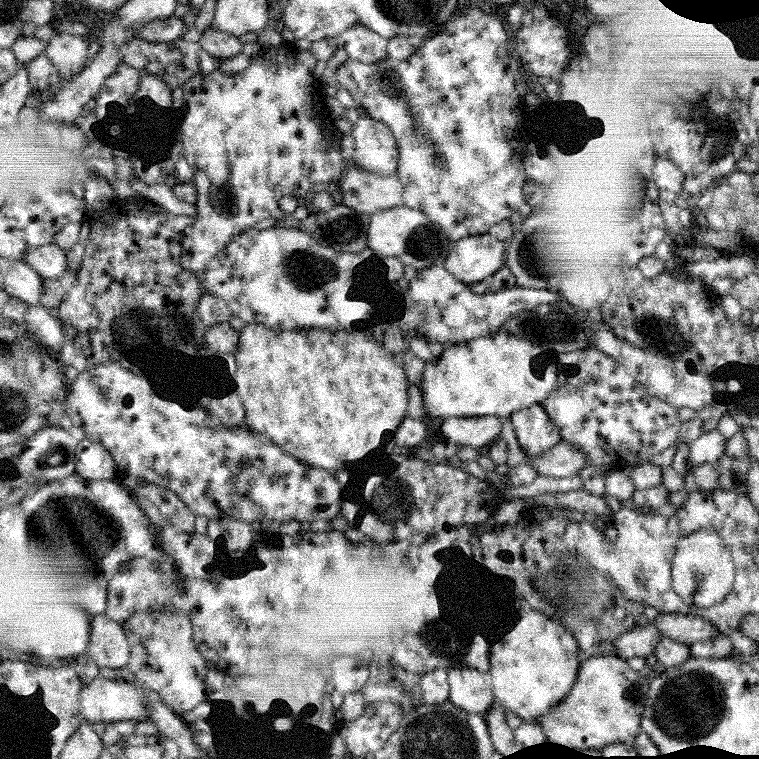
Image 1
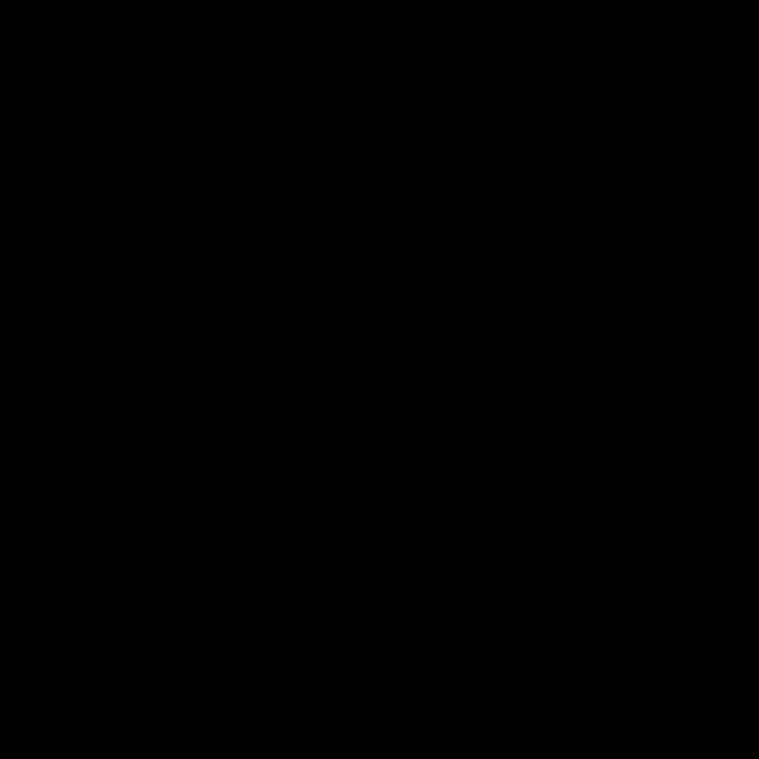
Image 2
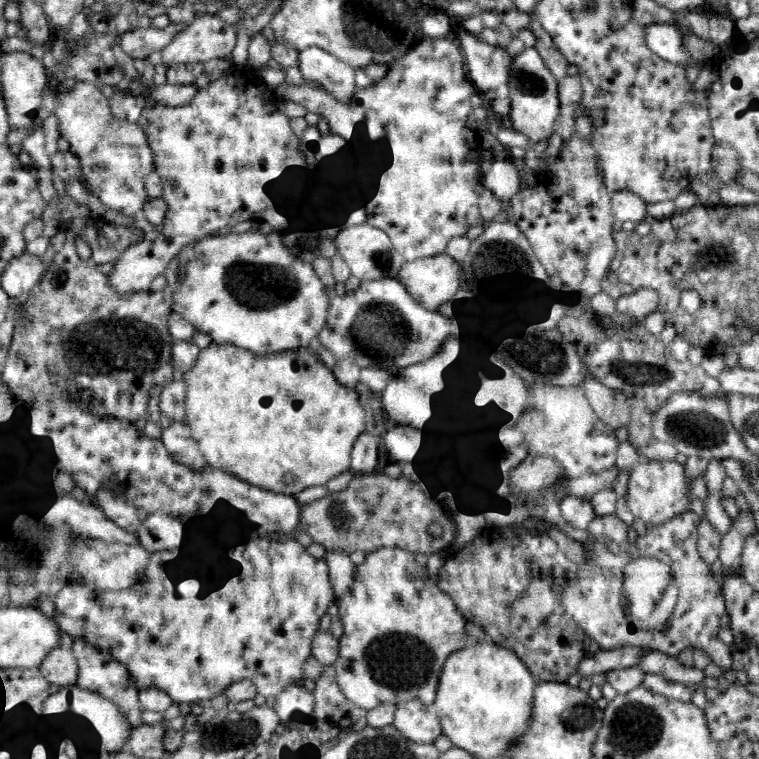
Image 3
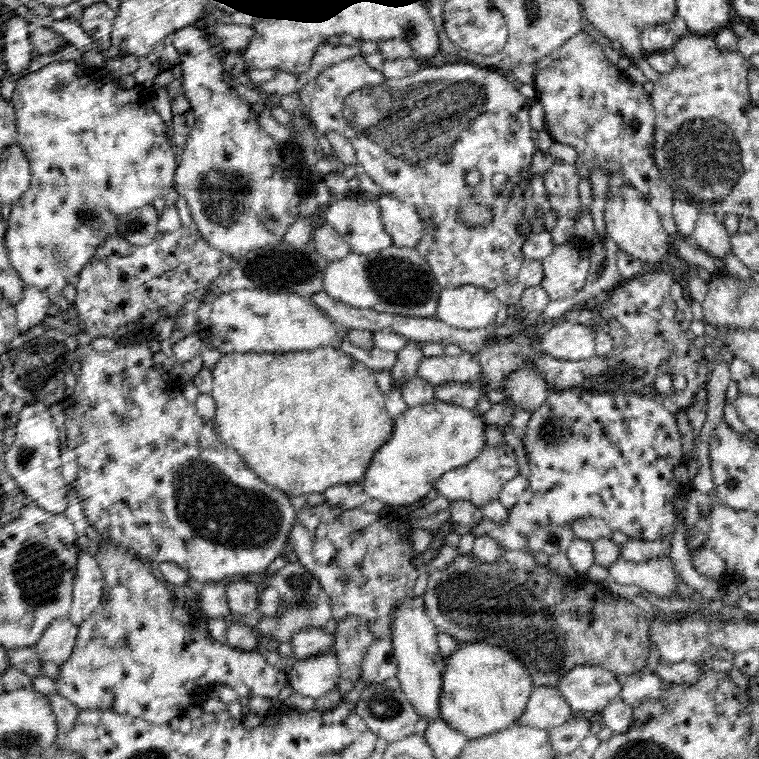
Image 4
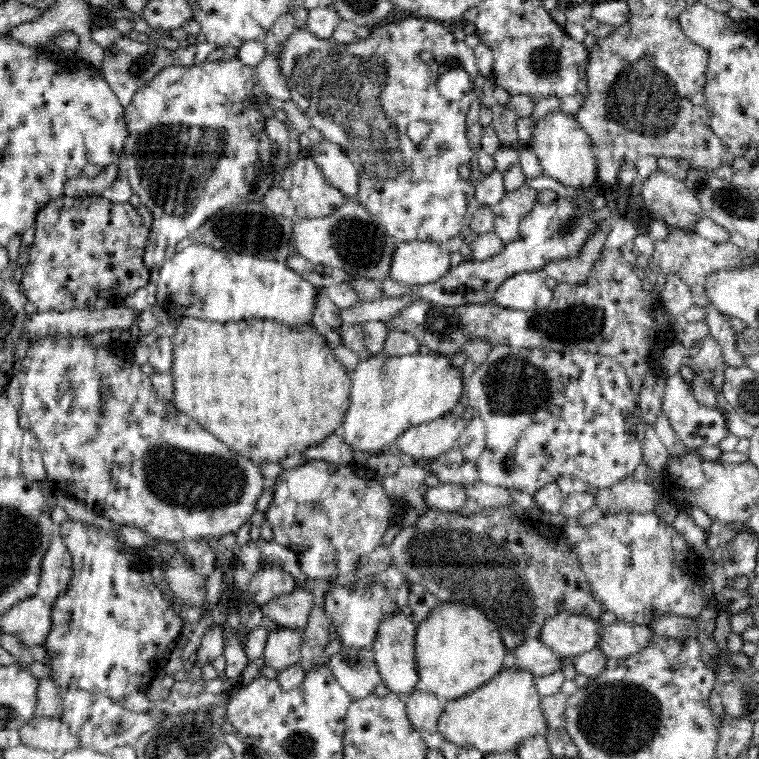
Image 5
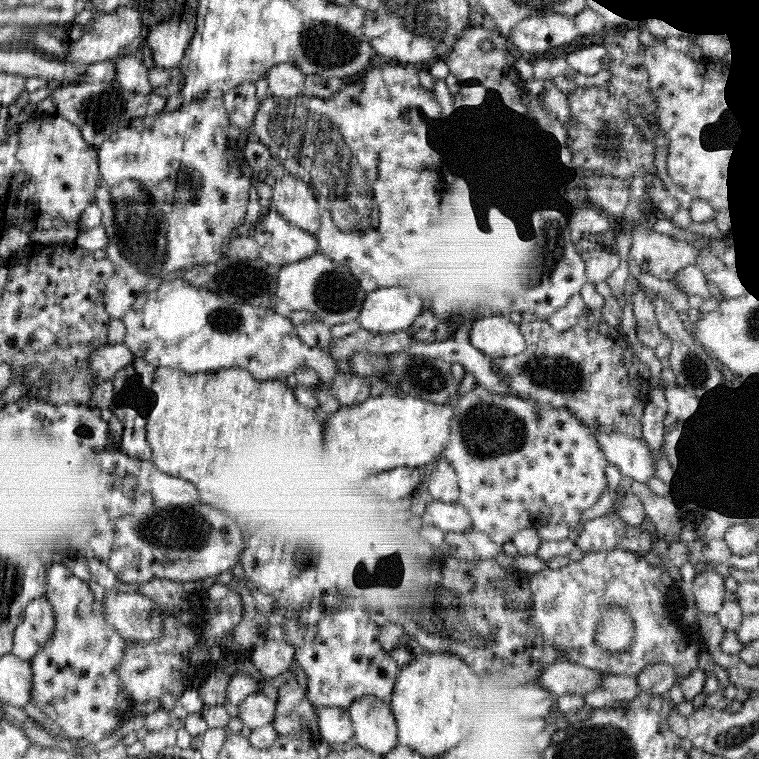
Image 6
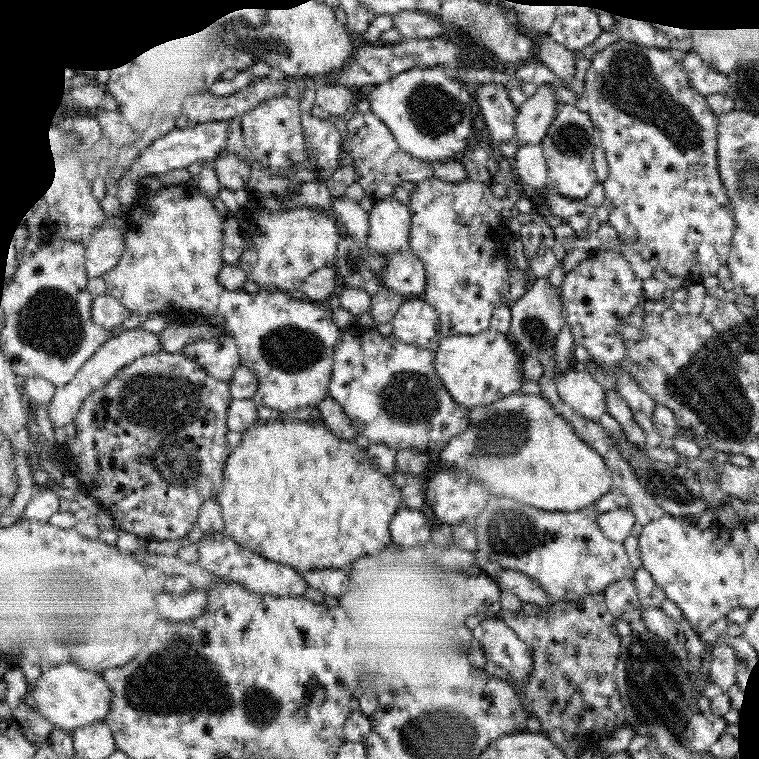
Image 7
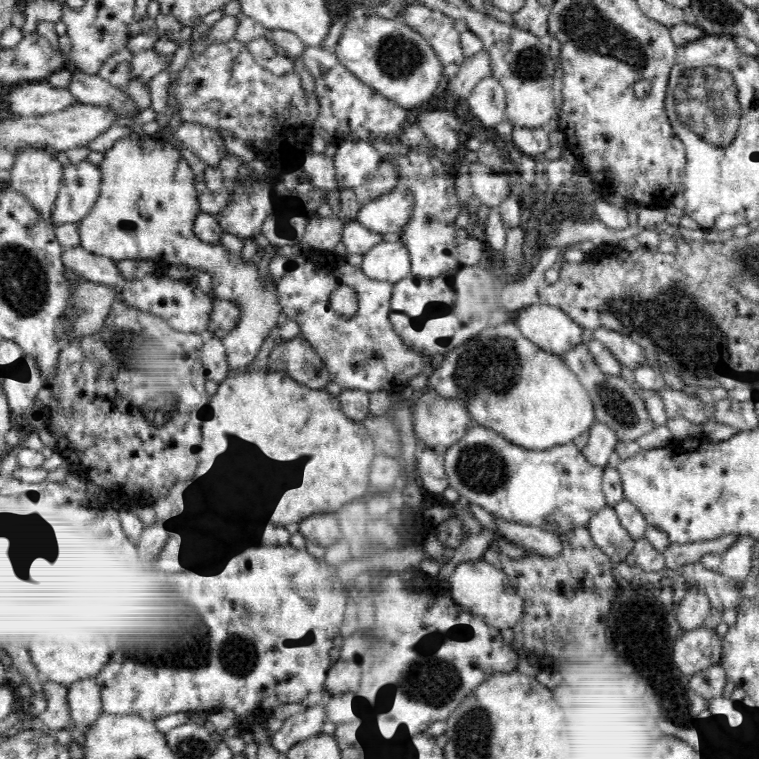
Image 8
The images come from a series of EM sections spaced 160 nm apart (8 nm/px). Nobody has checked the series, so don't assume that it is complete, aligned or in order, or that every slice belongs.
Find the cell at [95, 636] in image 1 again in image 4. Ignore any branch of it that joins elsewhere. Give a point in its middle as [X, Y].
[56, 645]

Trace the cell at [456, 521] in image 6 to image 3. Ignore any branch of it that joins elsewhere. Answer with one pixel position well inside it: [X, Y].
[535, 472]

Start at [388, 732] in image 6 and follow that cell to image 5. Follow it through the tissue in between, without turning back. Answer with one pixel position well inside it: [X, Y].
[394, 646]

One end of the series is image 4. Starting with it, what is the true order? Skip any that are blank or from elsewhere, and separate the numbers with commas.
4, 5, 6, 1, 3, 7, 8

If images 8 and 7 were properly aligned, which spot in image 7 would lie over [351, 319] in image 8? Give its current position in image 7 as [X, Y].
[385, 381]

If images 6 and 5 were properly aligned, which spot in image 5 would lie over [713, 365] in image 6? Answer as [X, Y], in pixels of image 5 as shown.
[746, 328]

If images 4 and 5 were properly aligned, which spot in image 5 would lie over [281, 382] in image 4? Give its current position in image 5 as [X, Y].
[233, 339]

